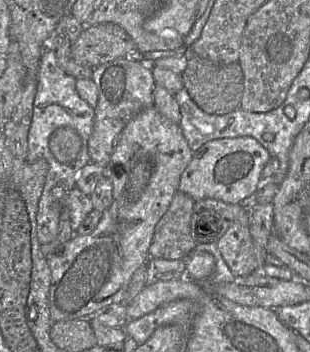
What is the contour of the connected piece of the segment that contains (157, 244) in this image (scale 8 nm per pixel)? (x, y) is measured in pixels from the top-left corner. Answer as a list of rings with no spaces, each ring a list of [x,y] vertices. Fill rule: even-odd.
[[[177,191],[166,213],[158,221],[151,245],[150,258],[178,260],[195,250],[190,222],[195,201],[187,194]]]

